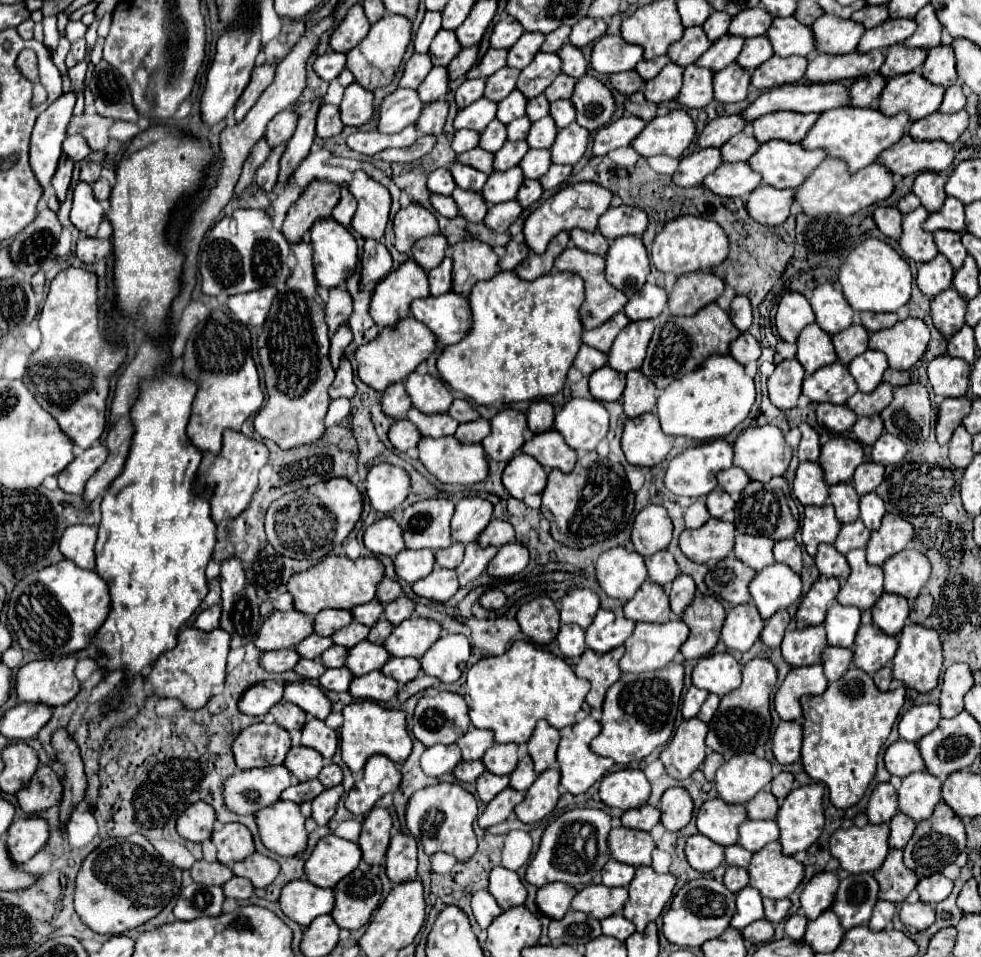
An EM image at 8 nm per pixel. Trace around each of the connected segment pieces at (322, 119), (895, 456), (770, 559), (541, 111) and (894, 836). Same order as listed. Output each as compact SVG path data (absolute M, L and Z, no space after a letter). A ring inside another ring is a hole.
M322 104L318 112L318 122L316 122L316 136L320 138L332 138L344 130L344 124L340 120L340 112L332 104Z
M884 432L876 440L876 444L872 446L872 460L878 462L878 464L882 464L882 466L898 464L898 462L904 460L906 452L908 452L908 446L900 438L896 438L894 434Z
M740 534L740 536L736 536L734 552L736 552L736 558L740 558L744 564L748 564L756 572L760 572L762 568L776 562L772 548L774 548L774 542L770 538Z
M544 94L528 100L528 104L526 104L526 116L528 116L532 122L548 116L548 112L550 112L550 104L548 104L548 100L544 98Z
M898 812L890 820L890 848L904 848L906 842L912 838L914 828L916 828L916 822L906 814Z

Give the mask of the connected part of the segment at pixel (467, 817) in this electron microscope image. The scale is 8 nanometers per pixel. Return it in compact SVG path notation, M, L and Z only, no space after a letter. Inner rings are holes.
M434 784L430 788L418 790L406 808L406 826L410 830L410 834L422 842L424 852L428 856L436 854L436 852L446 852L446 854L454 854L456 860L466 862L478 848L476 844L476 834L474 834L474 820L478 816L478 808L476 808L476 800L474 796L464 790L460 784Z

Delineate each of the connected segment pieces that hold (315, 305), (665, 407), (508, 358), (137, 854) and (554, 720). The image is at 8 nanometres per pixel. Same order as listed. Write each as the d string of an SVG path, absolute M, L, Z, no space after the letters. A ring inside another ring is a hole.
M298 242L294 254L298 264L286 282L284 294L276 296L258 336L258 356L264 368L268 402L256 414L254 428L262 438L274 440L284 450L322 438L324 416L330 404L328 388L334 382L334 368L328 360L330 340L324 322L324 302L316 294L318 284L312 266L312 246Z
M730 354L704 360L704 364L680 380L672 382L658 396L656 414L660 418L662 430L670 436L688 436L694 440L716 440L730 434L750 412L756 398L754 380L744 372L744 366L736 362Z
M552 270L532 282L528 280L522 280L516 276L516 272L498 272L494 278L490 280L484 280L484 282L476 282L476 286L472 288L470 296L470 306L472 306L472 330L470 334L458 342L458 344L452 344L452 346L446 346L438 358L438 374L440 378L450 384L456 392L464 394L466 398L474 400L476 404L484 404L484 406L504 406L504 404L512 404L512 402L532 402L532 400L538 400L538 398L548 398L548 396L554 396L558 394L562 388L564 388L564 382L566 382L566 374L578 354L578 348L582 344L582 322L580 322L580 306L584 302L584 282L580 276L572 274L572 272L558 272L558 270Z
M132 834L128 838L108 838L92 850L76 878L74 906L82 922L98 934L124 934L150 918L158 916L166 904L182 888L182 870L168 864L156 848L142 836ZM124 878L134 880L120 880Z
M516 640L502 656L488 656L478 660L468 670L468 696L470 696L470 722L474 728L488 728L494 732L498 744L524 744L532 736L536 722L546 720L554 728L572 726L576 712L582 708L590 686L588 680L578 678L574 670L552 652L534 646L528 640Z

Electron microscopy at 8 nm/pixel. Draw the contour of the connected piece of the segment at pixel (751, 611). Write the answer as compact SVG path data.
M752 602L730 608L722 626L722 640L728 650L746 652L758 638L764 628L764 620L760 618L756 606Z

